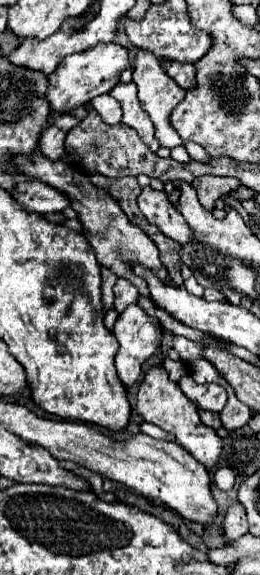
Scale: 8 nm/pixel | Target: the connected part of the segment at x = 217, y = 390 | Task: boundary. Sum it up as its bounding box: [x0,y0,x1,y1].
[178,374,226,412]

